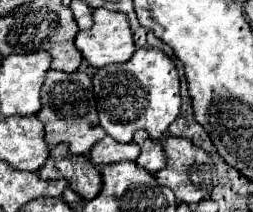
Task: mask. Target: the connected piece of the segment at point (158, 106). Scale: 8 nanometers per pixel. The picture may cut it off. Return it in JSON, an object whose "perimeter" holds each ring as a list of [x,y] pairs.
{"perimeter":[[[144,47],[126,63],[106,65],[92,77],[102,129],[120,143],[130,143],[134,131],[146,129],[152,139],[168,129],[180,113],[180,77],[176,63],[160,49]]]}

